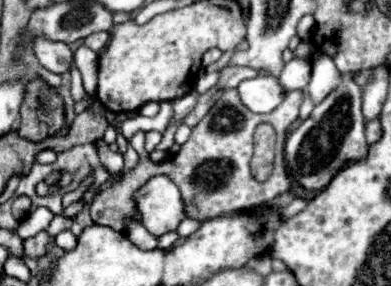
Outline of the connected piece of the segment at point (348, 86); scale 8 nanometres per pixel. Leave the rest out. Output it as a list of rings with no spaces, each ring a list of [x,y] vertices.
[[[343,74],[339,88],[317,104],[311,116],[303,120],[285,142],[289,172],[307,190],[323,190],[347,162],[365,160],[367,150],[369,146],[365,142],[365,122],[361,114],[361,88],[353,82],[353,74]]]

